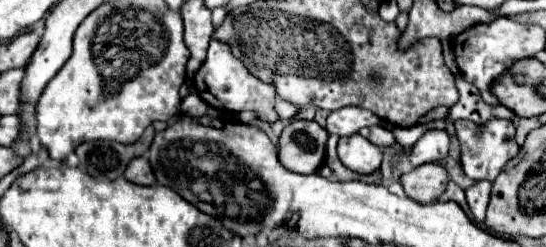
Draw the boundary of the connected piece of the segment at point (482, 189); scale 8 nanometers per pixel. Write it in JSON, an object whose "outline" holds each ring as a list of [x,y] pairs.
{"outline":[[[477,181],[475,185],[471,185],[465,193],[467,193],[467,203],[471,207],[471,213],[475,217],[475,221],[485,221],[485,211],[487,211],[487,203],[489,203],[489,191],[491,191],[491,183],[489,181]]]}

